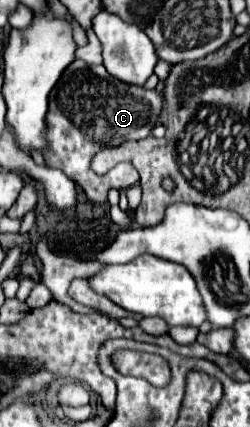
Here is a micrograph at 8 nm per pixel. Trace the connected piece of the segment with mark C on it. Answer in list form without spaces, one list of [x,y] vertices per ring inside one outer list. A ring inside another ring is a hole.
[[[75,60],[67,66],[49,94],[49,110],[45,116],[45,164],[49,168],[63,170],[85,190],[91,202],[105,204],[111,188],[127,190],[139,182],[139,174],[131,164],[119,162],[107,174],[99,176],[91,170],[93,156],[103,148],[115,148],[127,140],[143,140],[149,136],[153,126],[159,122],[157,112],[161,112],[161,92],[127,86],[125,82],[117,82],[117,78],[109,76],[105,66],[91,66],[83,60]]]

